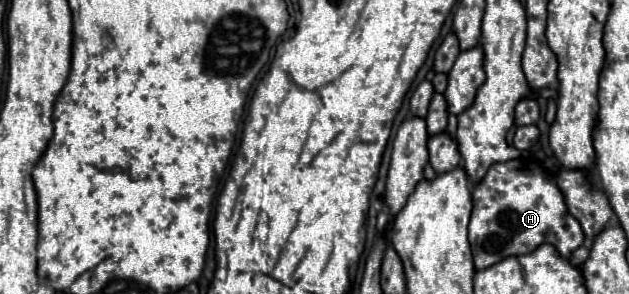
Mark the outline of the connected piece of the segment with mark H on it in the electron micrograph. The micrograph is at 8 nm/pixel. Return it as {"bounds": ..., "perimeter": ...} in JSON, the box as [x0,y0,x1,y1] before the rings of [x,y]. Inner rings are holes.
{"bounds":[470,159,584,271],"perimeter":[[[522,159],[496,163],[472,189],[474,209],[470,217],[470,245],[476,271],[486,269],[506,257],[526,255],[540,245],[552,245],[568,259],[584,241],[580,223],[568,213],[554,175],[540,165],[526,165]]]}

